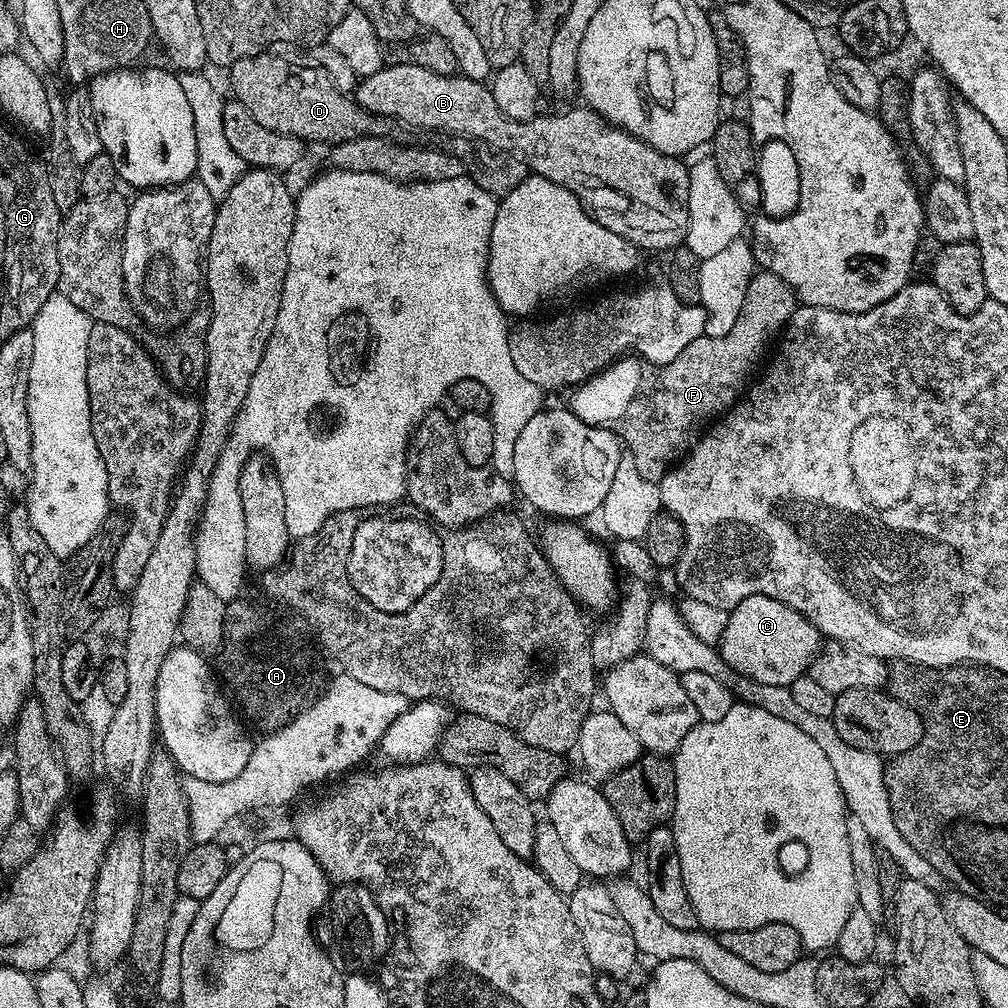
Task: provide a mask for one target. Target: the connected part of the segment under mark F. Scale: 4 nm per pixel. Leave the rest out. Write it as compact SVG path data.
M770 270L757 271L746 290L742 310L736 321L730 326L730 330L721 336L703 335L694 338L694 342L690 342L690 346L686 346L686 350L682 350L682 354L678 354L678 358L674 358L674 362L663 364L662 370L649 379L647 392L634 399L622 419L622 427L624 426L624 432L622 431L623 447L626 449L627 455L634 458L634 466L638 466L638 474L642 474L642 478L646 478L646 482L659 485L660 479L677 462L683 461L687 457L709 425L723 416L741 399L740 391L744 387L744 391L749 387L750 381L757 375L761 365L765 363L764 347L767 344L775 345L777 343L778 337L787 328L788 320L796 313L797 307L796 293L788 283L782 278L778 278L778 274L774 274Z

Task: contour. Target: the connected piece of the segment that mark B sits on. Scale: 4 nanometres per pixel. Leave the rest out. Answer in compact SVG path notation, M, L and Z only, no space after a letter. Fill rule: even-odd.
M407 62L389 63L374 74L363 77L355 86L354 99L373 117L385 116L388 120L397 120L408 128L421 128L424 132L448 132L449 137L468 136L471 140L486 142L500 152L510 152L513 156L521 157L535 175L555 184L572 186L575 185L576 176L585 176L588 179L585 181L593 185L605 184L608 188L618 190L621 196L630 198L633 204L646 206L649 214L659 223L678 234L683 234L688 228L689 165L683 164L683 159L654 150L587 106L572 108L569 112L556 112L553 116L537 114L533 120L512 120L498 110L498 102L494 102L494 94L487 83L471 80L463 74L443 76L429 68Z

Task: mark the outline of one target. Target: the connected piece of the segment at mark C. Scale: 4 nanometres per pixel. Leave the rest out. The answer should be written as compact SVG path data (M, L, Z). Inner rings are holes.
M751 596L729 611L718 651L738 674L766 686L786 688L811 669L822 651L822 637L798 610L769 596Z

